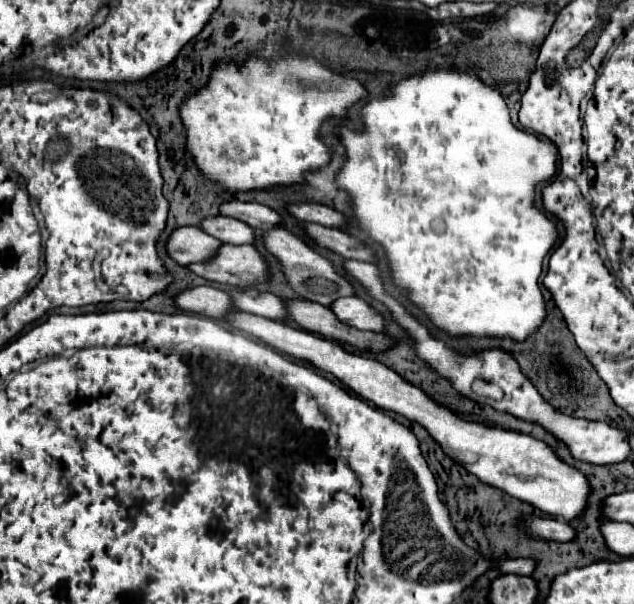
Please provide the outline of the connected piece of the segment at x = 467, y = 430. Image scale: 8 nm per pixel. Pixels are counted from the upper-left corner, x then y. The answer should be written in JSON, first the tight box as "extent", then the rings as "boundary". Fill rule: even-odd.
{"extent":[225,312,591,522],"boundary":[[[247,312],[229,314],[225,318],[233,328],[259,338],[261,342],[273,346],[279,352],[285,352],[293,358],[307,360],[313,366],[321,368],[323,372],[331,372],[335,378],[339,378],[345,386],[349,386],[353,392],[357,392],[361,398],[373,402],[381,410],[397,412],[411,422],[419,422],[445,450],[447,456],[451,456],[457,464],[465,466],[469,472],[473,472],[479,480],[485,484],[491,484],[503,492],[507,492],[513,498],[519,498],[523,502],[529,502],[531,506],[539,508],[545,514],[559,516],[565,522],[571,522],[585,514],[587,500],[591,494],[591,486],[587,478],[573,466],[565,464],[551,446],[545,442],[513,432],[513,430],[501,430],[501,428],[489,428],[475,422],[467,422],[461,416],[455,416],[451,410],[439,406],[433,402],[423,390],[403,380],[397,372],[387,368],[385,364],[363,358],[357,354],[351,354],[343,350],[341,344],[315,336],[311,332],[293,328],[285,322],[273,322],[269,318],[253,316]]]}

